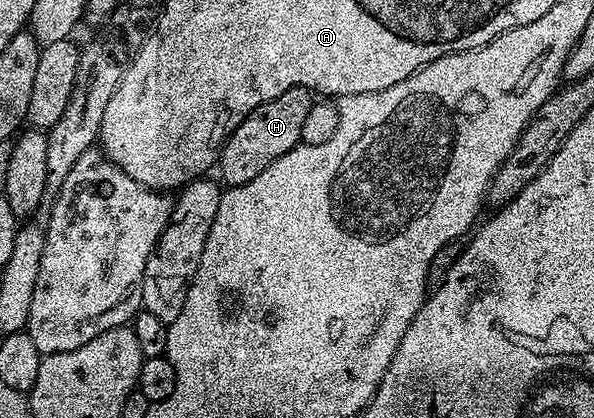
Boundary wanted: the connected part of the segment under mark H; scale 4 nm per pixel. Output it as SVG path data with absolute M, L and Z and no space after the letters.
M300 85L255 107L255 111L251 111L251 115L247 115L247 119L243 119L239 127L235 127L233 134L225 138L219 158L220 180L226 186L251 183L251 179L255 179L259 171L271 167L271 163L275 163L279 155L287 155L287 151L302 144L303 122L307 120L314 100L314 94Z

